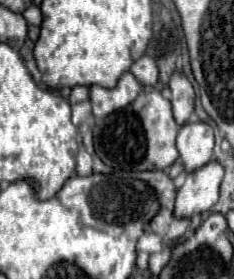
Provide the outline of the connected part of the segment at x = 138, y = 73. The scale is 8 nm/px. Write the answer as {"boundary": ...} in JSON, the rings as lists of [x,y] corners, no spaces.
{"boundary":[[[143,55],[141,59],[137,59],[131,69],[133,77],[141,83],[141,85],[157,85],[157,79],[159,79],[159,71],[157,71],[157,65],[155,65],[155,59],[149,57],[149,55]]]}

